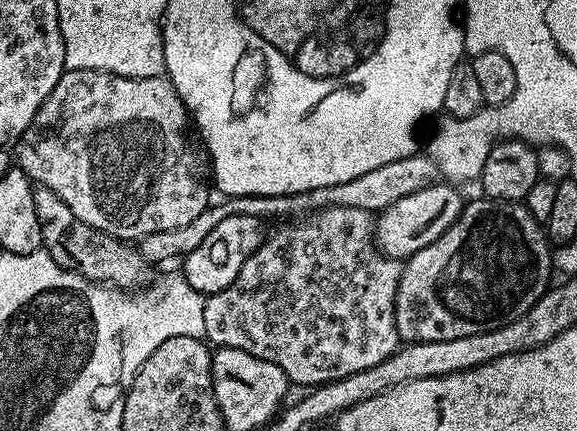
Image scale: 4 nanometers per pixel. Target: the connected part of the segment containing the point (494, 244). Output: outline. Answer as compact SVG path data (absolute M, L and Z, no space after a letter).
M481 199L482 201L467 200L462 206L462 214L436 239L436 243L428 243L420 251L416 251L412 256L405 258L400 275L400 283L396 291L396 303L394 304L394 314L396 315L396 331L403 342L413 343L416 341L447 341L448 339L464 339L464 335L476 335L496 327L504 327L520 315L524 315L532 308L537 301L551 288L550 273L552 274L552 245L548 240L548 234L543 226L534 216L526 210L525 204L517 201L492 201Z

